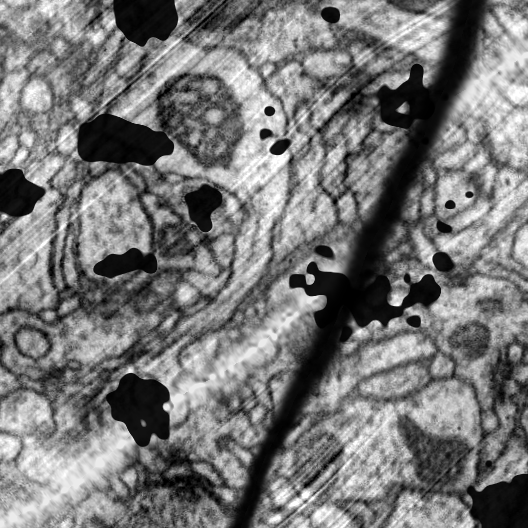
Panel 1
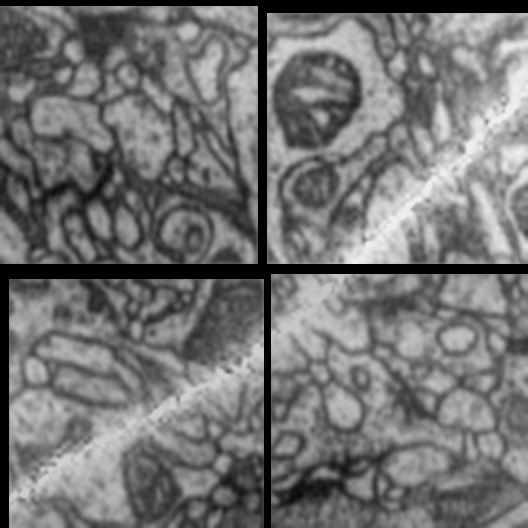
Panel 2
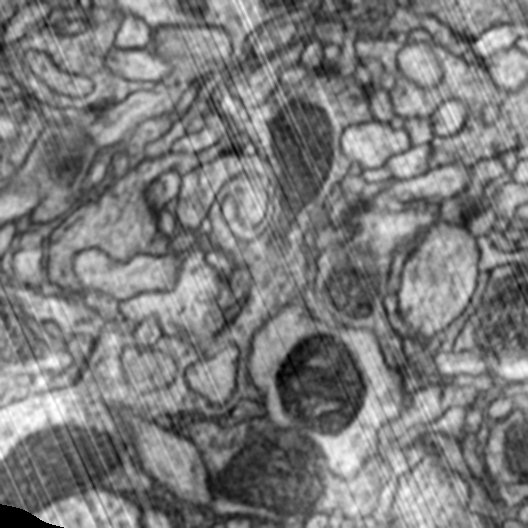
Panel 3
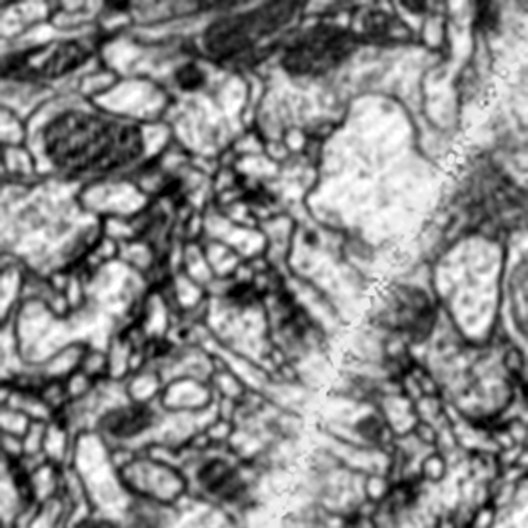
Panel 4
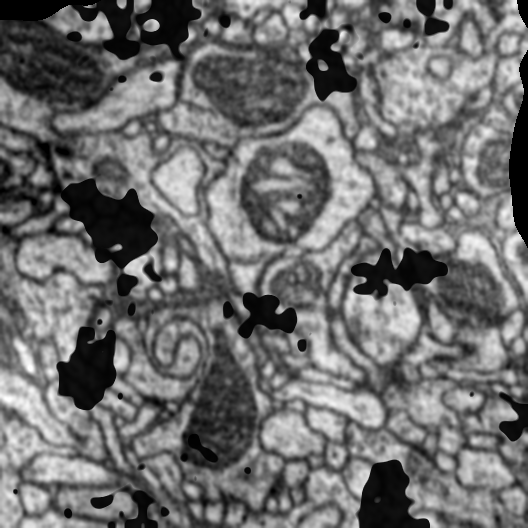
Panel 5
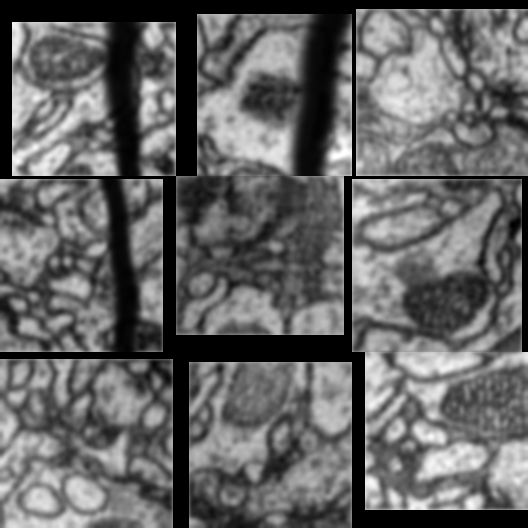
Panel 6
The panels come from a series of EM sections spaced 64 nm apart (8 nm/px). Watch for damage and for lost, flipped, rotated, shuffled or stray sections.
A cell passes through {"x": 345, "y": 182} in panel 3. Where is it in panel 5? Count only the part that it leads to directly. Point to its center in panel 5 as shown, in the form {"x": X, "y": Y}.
{"x": 363, "y": 406}

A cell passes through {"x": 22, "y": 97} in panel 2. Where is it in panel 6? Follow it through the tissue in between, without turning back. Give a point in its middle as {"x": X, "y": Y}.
{"x": 428, "y": 435}

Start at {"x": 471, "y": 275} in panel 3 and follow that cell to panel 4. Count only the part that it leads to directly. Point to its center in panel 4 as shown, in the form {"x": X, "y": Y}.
{"x": 466, "y": 280}

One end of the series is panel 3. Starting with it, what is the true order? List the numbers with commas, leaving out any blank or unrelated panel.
3, 5, 2, 1, 6, 4

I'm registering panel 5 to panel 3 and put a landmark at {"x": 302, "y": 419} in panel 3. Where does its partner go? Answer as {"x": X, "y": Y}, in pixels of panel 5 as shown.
{"x": 274, "y": 153}

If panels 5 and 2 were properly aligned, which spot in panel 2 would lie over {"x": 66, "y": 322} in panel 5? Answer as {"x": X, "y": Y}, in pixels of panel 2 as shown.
{"x": 75, "y": 192}

